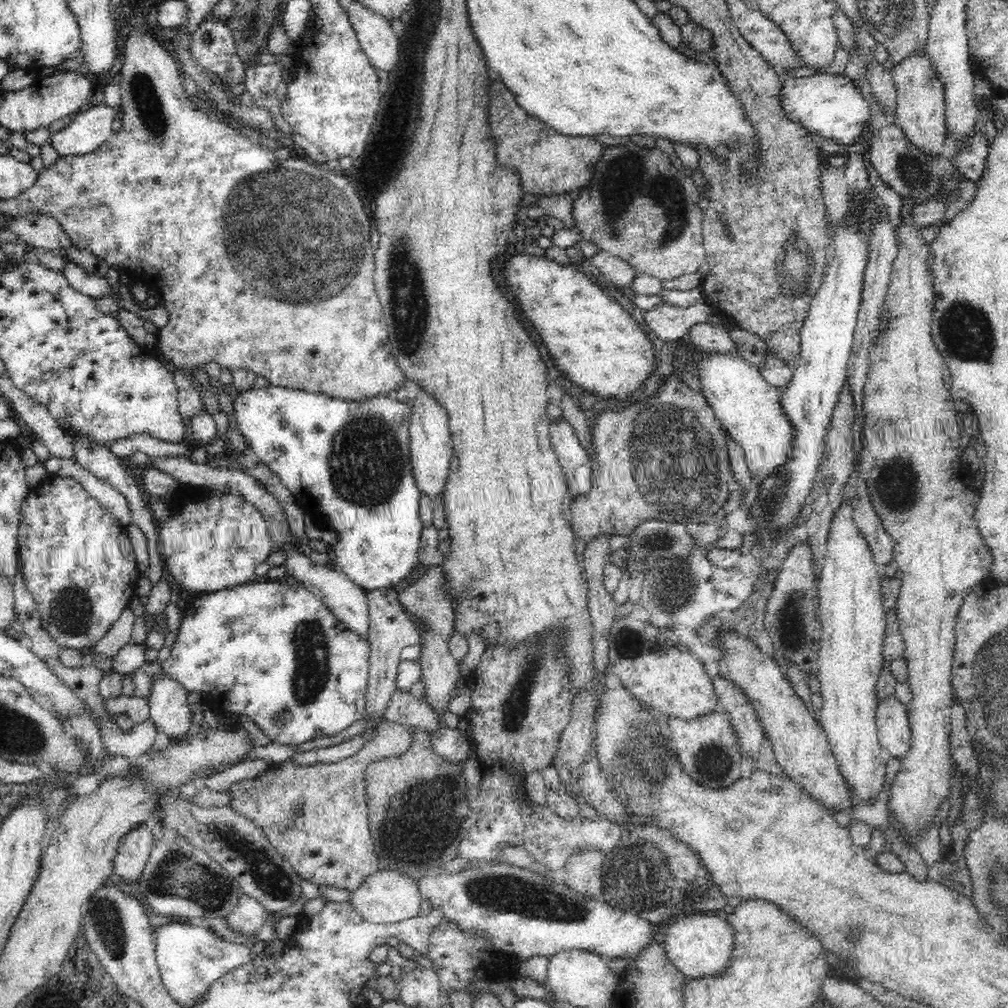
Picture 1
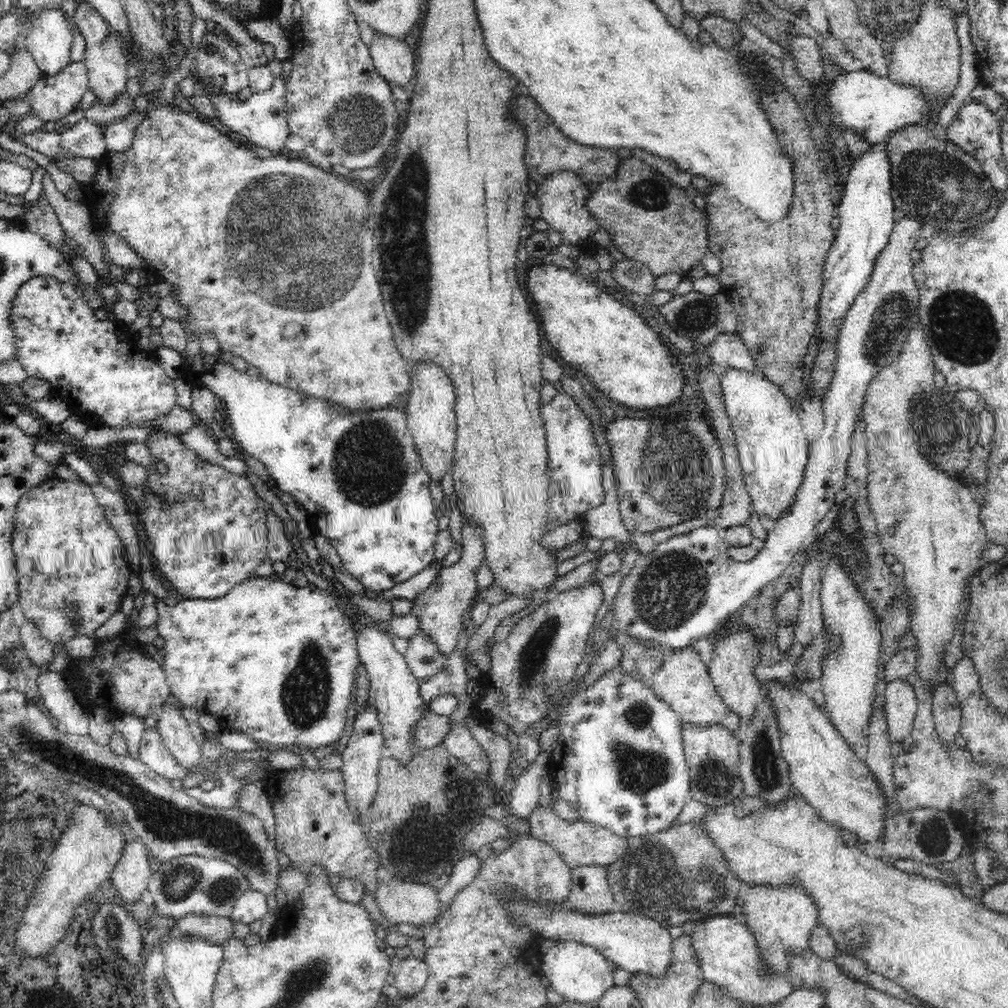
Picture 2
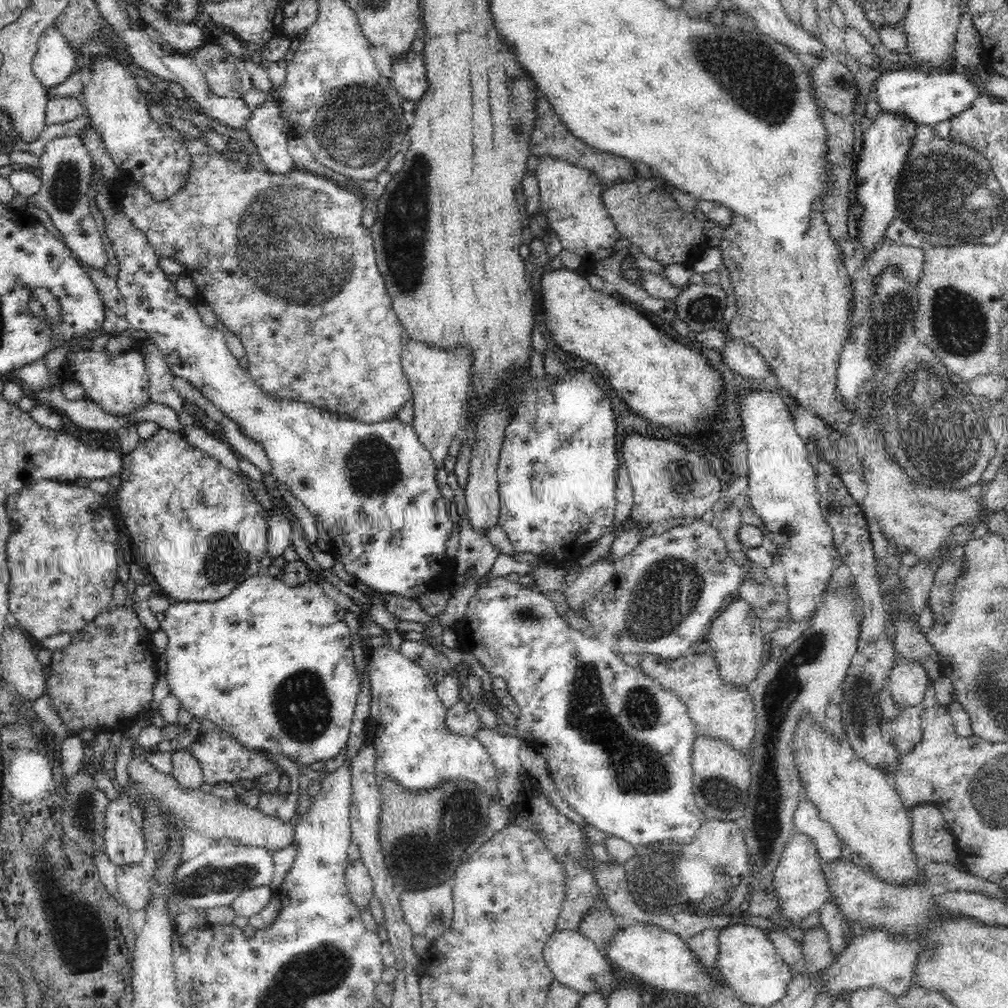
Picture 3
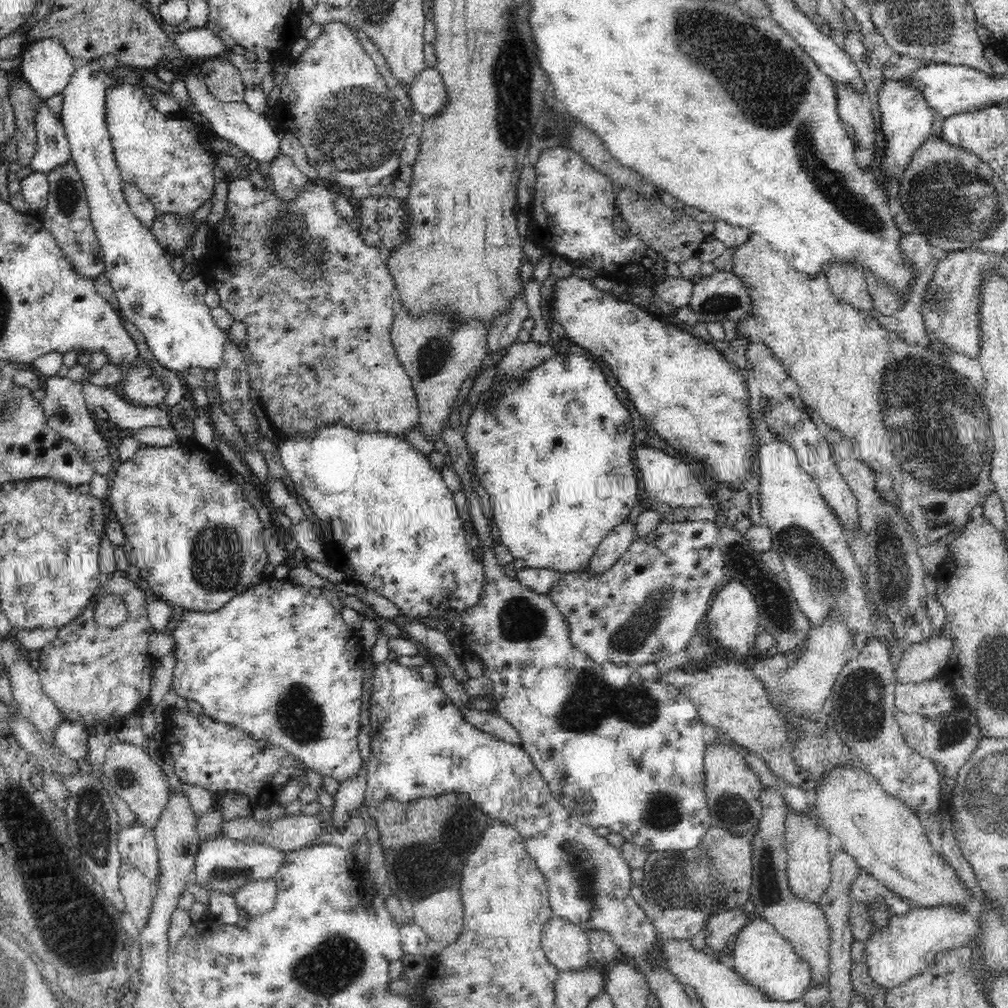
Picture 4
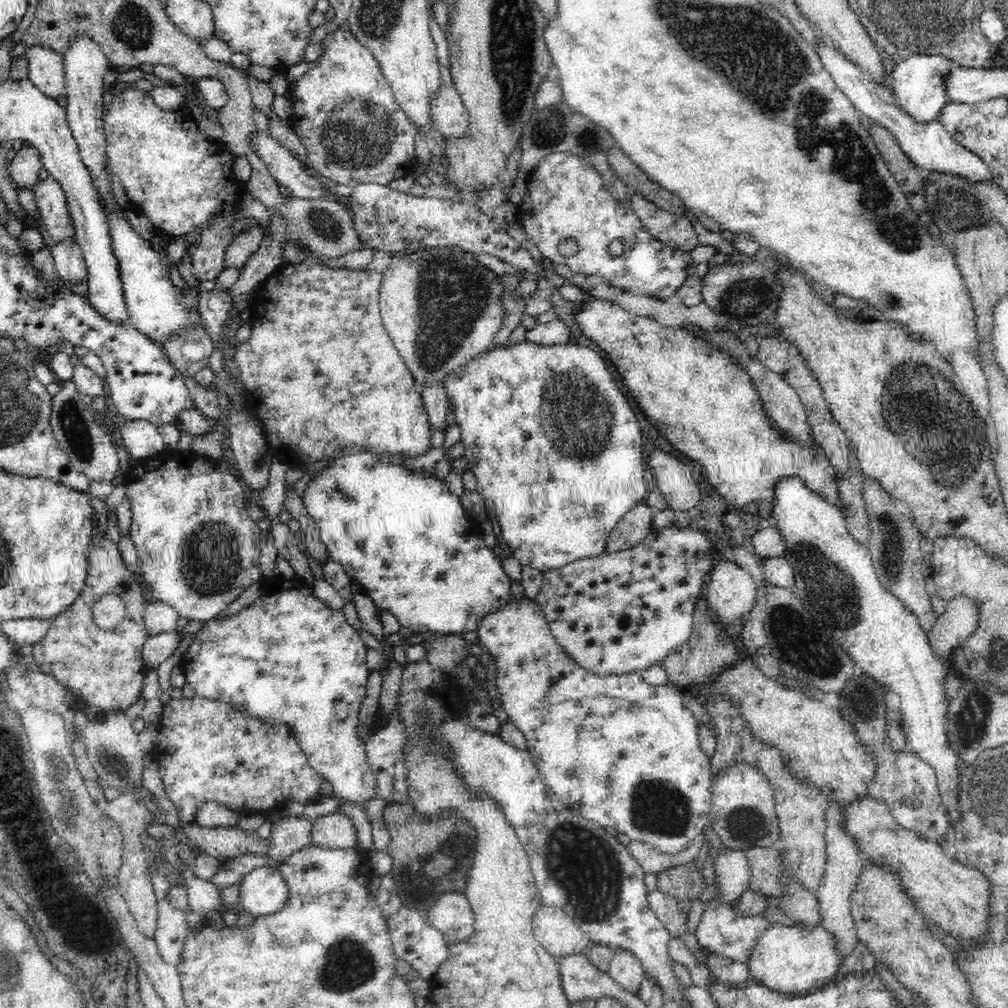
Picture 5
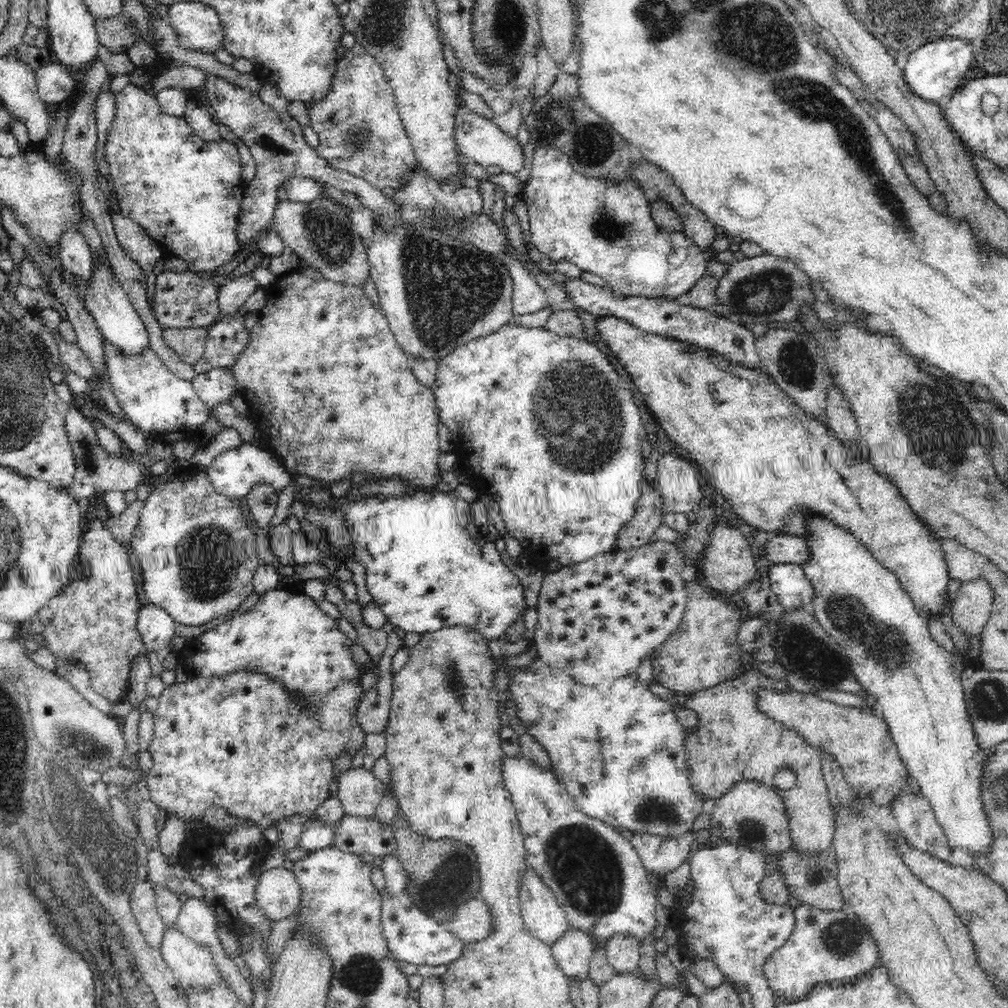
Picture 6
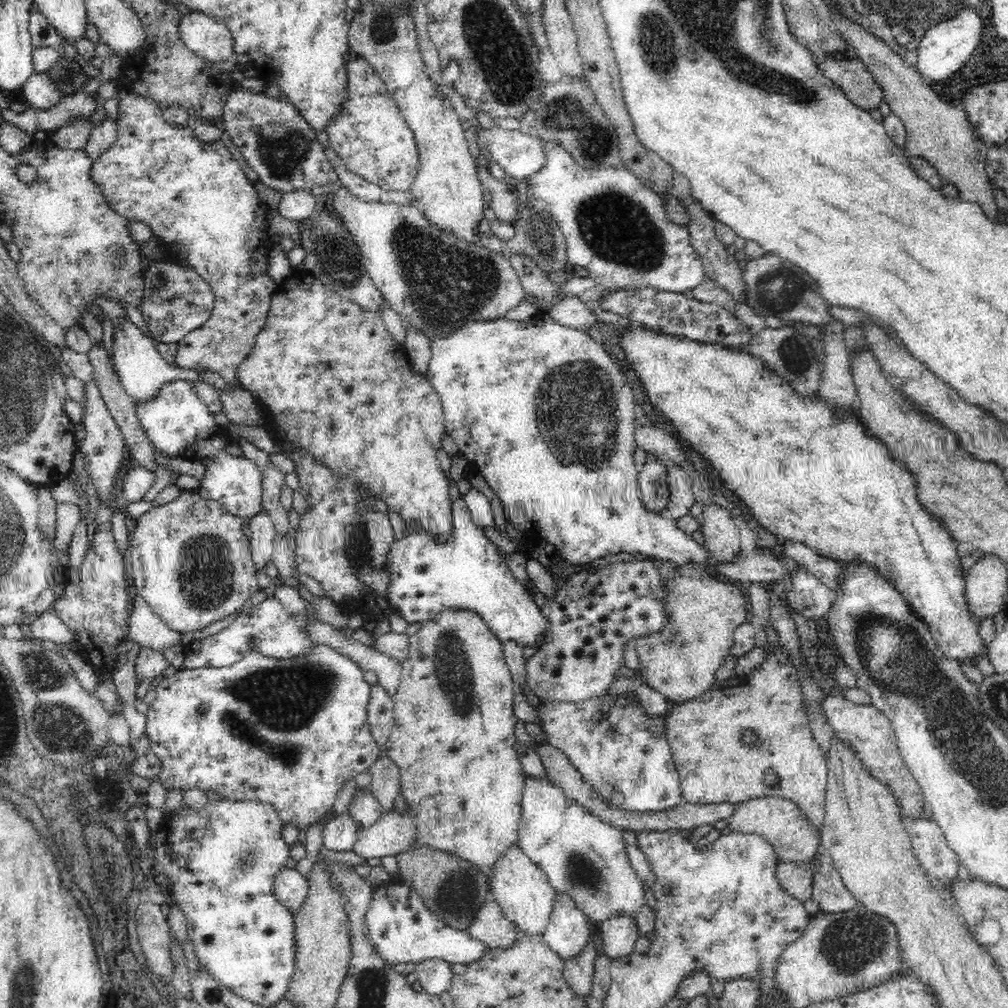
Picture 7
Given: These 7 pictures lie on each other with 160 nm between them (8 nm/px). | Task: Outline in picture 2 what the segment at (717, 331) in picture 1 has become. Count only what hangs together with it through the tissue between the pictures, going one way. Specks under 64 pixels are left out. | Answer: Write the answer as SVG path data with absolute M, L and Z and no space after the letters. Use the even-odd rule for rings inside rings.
M719 333L706 347L714 364L738 370L752 370L755 360L737 333Z

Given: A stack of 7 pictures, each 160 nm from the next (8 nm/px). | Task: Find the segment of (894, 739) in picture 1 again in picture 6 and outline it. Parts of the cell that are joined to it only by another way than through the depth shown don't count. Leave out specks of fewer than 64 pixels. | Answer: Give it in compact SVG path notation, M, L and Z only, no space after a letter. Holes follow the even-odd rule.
M985 577L962 583L950 607L952 624L964 630L968 639L980 634L990 618L993 600L993 589Z

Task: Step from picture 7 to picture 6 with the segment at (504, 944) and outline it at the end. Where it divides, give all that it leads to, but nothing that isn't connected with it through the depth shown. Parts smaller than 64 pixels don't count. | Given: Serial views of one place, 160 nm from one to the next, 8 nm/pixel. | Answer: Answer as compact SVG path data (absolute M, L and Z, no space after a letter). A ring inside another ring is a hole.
M471 898L462 903L451 916L450 922L445 923L460 941L471 944L486 940L493 930L493 916L489 904L481 898Z

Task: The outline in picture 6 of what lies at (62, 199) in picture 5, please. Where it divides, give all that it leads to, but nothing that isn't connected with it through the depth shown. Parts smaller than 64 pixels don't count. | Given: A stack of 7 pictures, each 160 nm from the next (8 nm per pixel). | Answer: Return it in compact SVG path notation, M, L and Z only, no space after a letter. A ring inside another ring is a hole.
M69 228L69 231L58 240L59 262L66 271L80 275L84 287L92 276L92 253L83 234Z

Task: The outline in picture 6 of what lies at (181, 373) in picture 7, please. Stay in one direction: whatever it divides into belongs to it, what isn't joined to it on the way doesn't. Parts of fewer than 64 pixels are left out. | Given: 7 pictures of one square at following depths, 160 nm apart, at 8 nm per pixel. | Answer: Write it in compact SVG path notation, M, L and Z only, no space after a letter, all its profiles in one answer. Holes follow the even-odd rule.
M92 254L92 276L85 286L81 299L86 311L92 315L101 330L104 340L110 342L118 355L140 355L149 346L149 334L134 306L130 304L126 290L122 287L118 274L114 273L109 259L102 263L96 254ZM222 367L204 374L196 374L193 387L208 406L213 409L217 404L230 402L234 392L238 391L238 383L231 368Z

